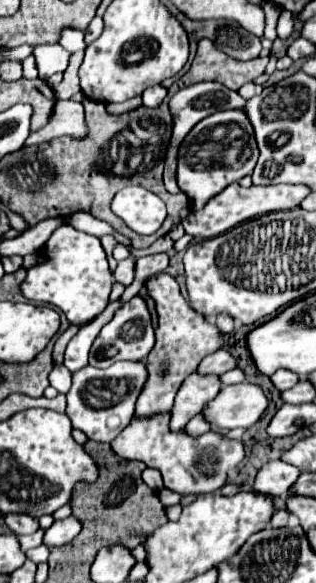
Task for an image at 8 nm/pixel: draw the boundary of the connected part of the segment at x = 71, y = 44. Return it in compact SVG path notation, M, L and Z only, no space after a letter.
M63 30L59 44L69 52L73 52L73 50L77 50L81 46L85 48L85 34L79 32L79 30Z

